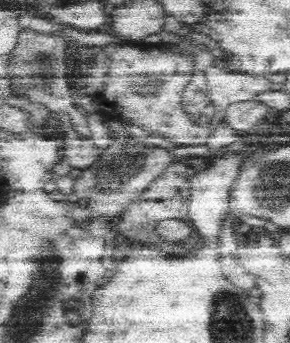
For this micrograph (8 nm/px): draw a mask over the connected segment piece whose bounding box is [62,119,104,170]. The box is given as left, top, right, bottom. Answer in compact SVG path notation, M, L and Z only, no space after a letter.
M63 119L62 127L66 134L64 140L64 150L62 150L62 161L71 168L81 168L86 170L92 164L98 163L98 160L104 156L102 149L94 146L93 140L79 138L72 130L67 119Z

